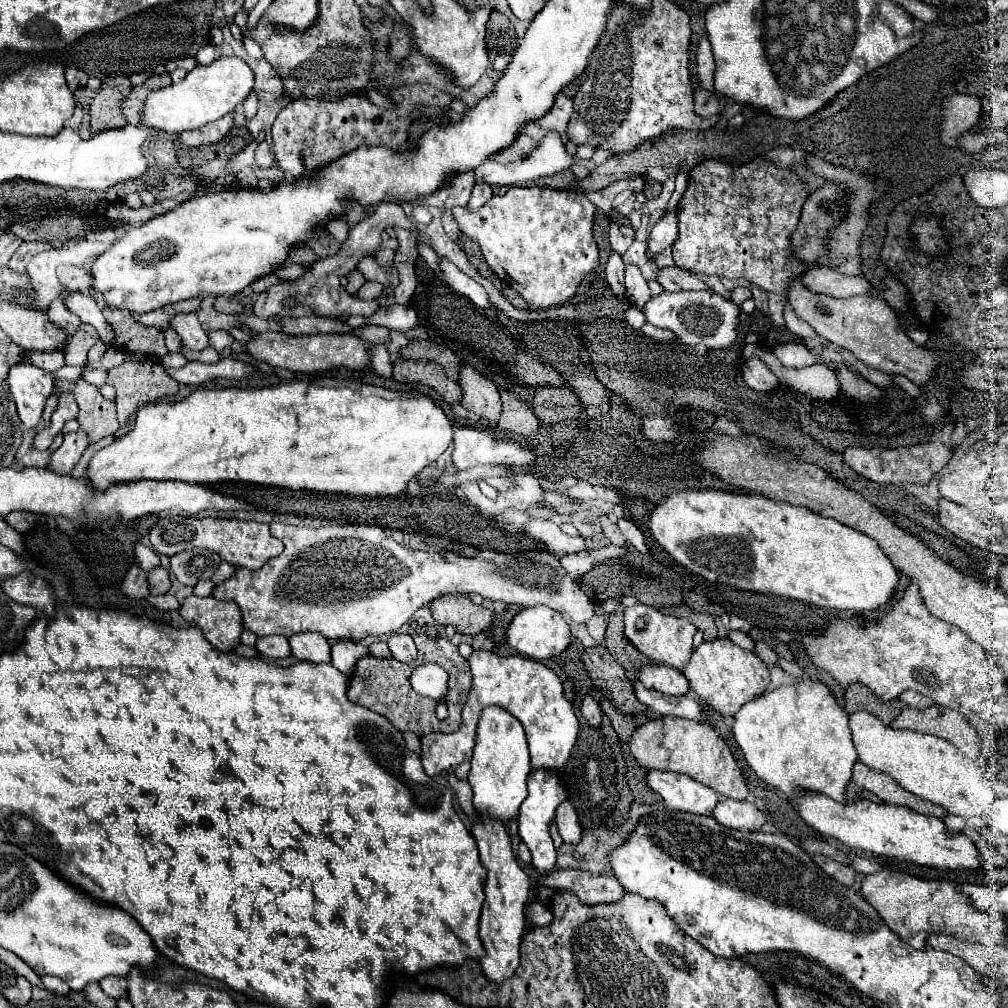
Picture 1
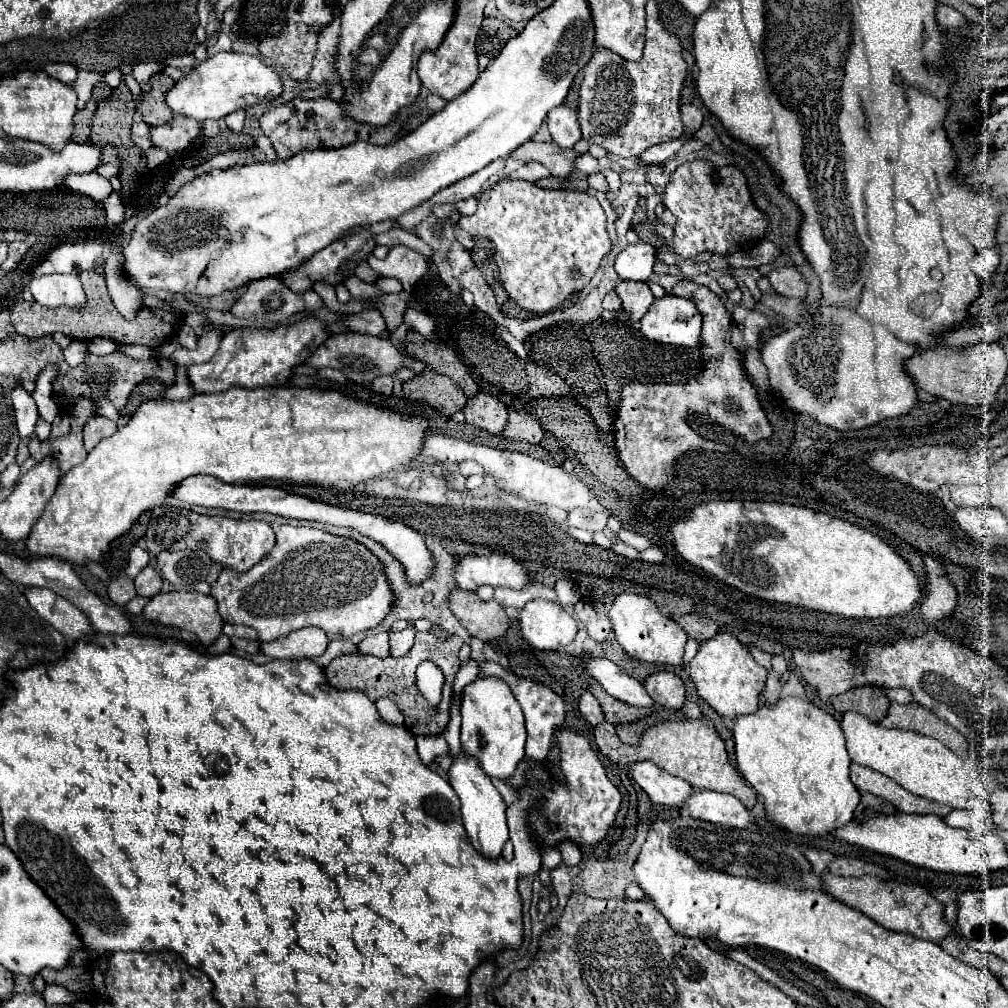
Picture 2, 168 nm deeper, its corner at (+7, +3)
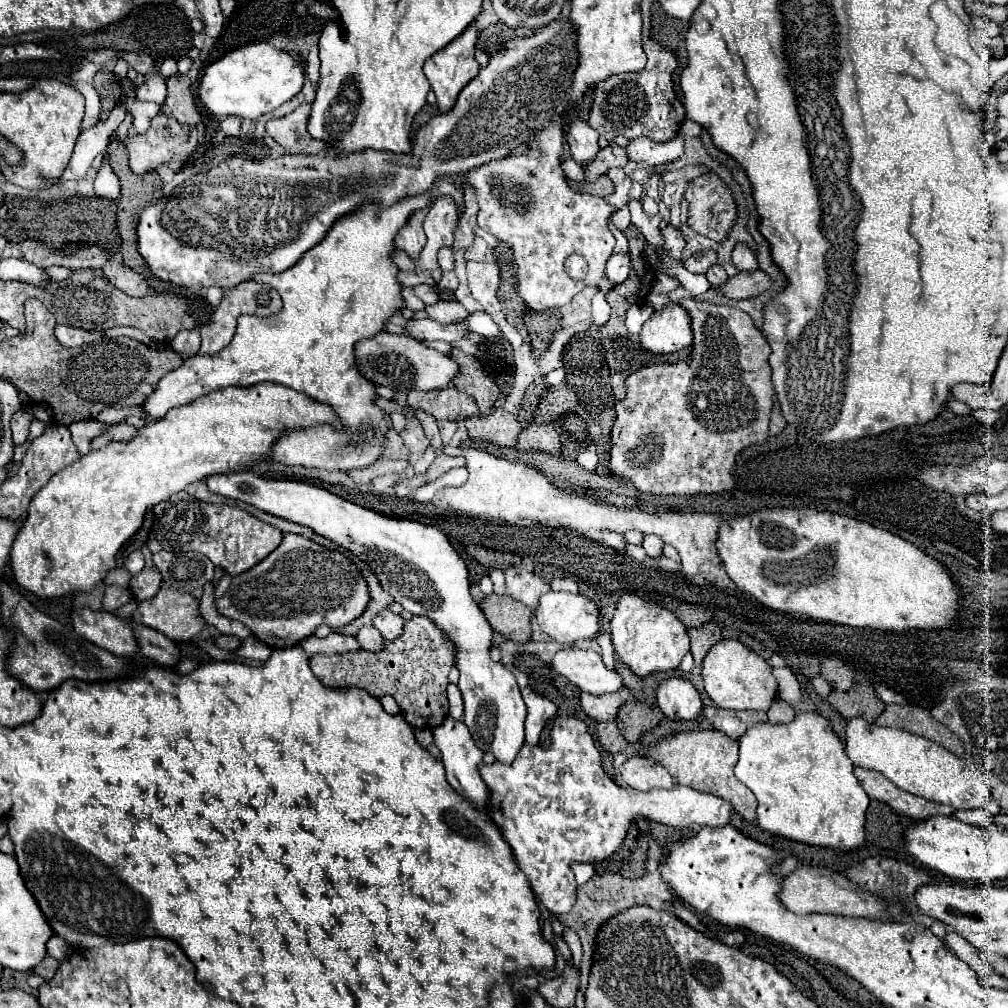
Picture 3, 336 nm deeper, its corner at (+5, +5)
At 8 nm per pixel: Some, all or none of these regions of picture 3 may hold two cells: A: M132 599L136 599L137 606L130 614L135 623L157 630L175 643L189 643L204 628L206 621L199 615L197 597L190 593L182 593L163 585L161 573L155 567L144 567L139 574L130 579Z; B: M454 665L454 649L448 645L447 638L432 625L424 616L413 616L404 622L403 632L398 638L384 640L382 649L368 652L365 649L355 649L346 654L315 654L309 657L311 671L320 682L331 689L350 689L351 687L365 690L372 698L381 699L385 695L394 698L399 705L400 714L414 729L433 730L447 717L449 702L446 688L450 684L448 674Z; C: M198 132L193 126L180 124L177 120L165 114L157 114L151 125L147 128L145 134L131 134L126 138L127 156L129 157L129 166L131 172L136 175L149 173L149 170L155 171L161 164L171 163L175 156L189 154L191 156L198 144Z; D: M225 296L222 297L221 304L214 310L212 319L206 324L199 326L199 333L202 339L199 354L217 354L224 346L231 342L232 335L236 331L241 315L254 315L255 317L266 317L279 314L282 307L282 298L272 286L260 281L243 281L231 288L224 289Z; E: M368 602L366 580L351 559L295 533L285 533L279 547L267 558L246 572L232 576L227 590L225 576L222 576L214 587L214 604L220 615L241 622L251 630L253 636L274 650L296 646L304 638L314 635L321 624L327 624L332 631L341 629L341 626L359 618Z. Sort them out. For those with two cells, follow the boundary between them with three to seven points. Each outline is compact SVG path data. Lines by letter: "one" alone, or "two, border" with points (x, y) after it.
A: two, border (163, 585), (148, 599), (137, 601)
B: one
C: one
D: one
E: one

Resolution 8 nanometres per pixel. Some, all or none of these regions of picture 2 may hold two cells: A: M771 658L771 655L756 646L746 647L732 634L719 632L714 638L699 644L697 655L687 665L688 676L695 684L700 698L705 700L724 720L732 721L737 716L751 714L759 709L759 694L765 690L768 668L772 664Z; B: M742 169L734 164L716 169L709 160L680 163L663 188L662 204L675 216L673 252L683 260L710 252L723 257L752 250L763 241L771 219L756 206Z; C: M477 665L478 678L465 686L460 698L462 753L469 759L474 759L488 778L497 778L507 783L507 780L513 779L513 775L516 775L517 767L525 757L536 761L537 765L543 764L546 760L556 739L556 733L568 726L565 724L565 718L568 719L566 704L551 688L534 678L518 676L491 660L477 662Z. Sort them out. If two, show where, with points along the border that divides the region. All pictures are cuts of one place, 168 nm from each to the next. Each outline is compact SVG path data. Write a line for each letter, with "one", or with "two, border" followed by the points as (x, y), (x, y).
A: two, border (748, 647), (747, 649), (752, 657), (767, 669)
B: one
C: two, border (478, 677), (495, 676), (508, 685), (523, 714), (526, 756)

